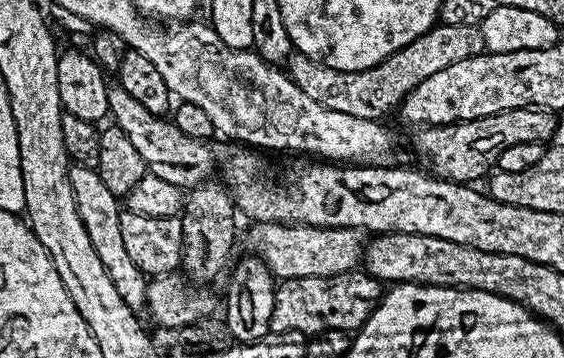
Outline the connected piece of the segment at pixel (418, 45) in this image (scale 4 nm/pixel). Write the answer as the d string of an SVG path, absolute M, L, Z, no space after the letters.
M439 23L424 35L420 35L420 39L408 43L408 47L404 47L388 59L384 59L384 63L376 63L376 67L368 67L364 71L352 71L351 73L336 71L332 67L318 65L312 59L305 57L303 53L295 52L288 61L288 66L290 65L288 75L296 83L296 87L300 87L300 91L304 91L304 95L316 99L316 103L320 103L332 111L344 111L344 115L356 115L356 119L377 121L385 118L385 113L390 113L393 109L395 112L401 106L403 99L420 83L424 83L424 79L428 79L428 75L436 75L436 71L444 71L444 67L448 67L460 59L475 57L480 52L483 52L482 35L475 26L448 26Z

